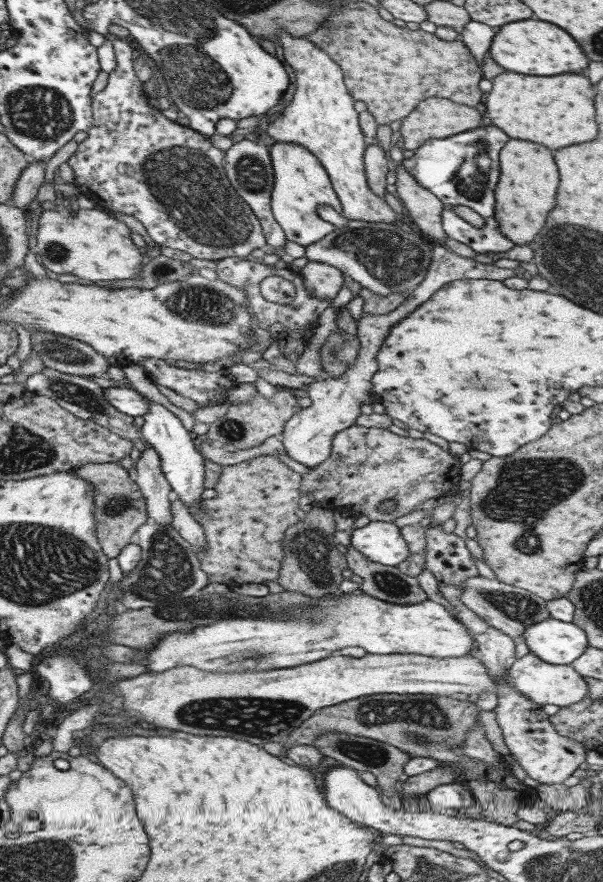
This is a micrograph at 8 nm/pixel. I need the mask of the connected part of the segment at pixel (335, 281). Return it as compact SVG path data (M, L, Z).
M307 261L299 275L307 296L317 300L332 300L343 286L342 272L325 263Z

